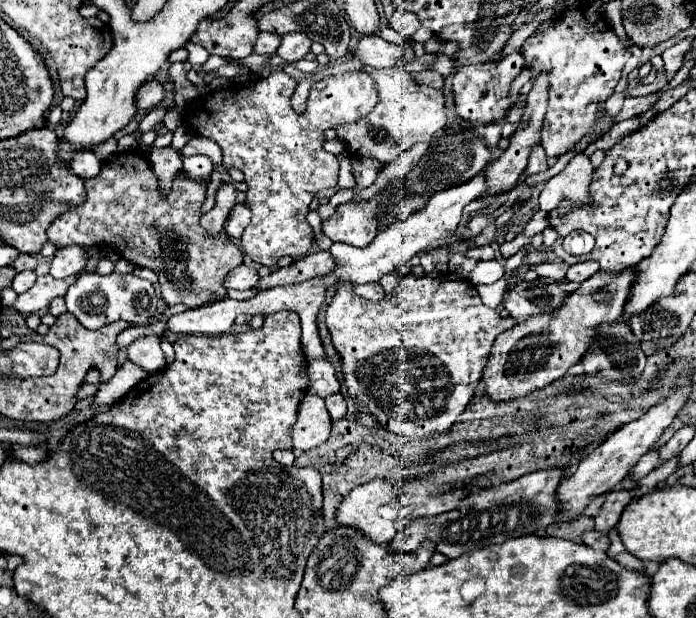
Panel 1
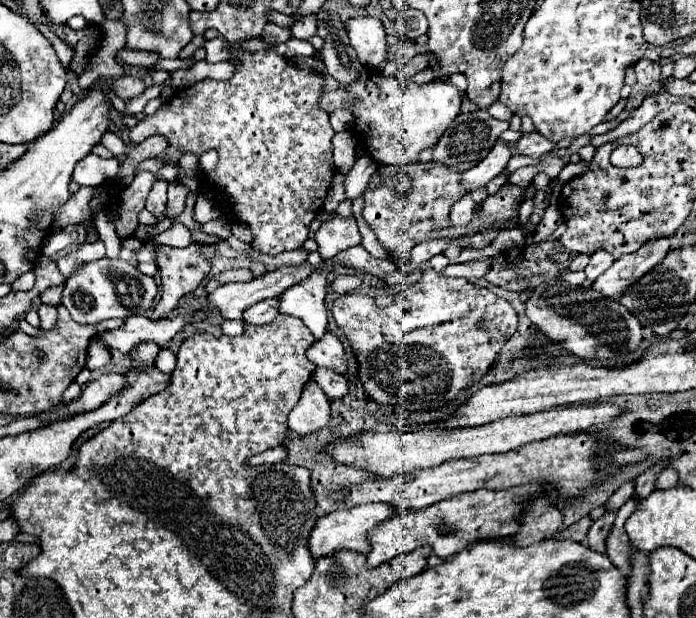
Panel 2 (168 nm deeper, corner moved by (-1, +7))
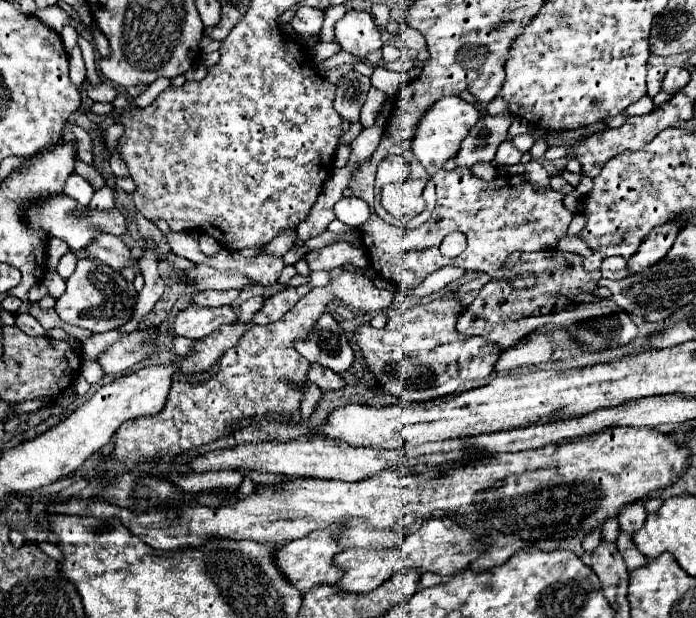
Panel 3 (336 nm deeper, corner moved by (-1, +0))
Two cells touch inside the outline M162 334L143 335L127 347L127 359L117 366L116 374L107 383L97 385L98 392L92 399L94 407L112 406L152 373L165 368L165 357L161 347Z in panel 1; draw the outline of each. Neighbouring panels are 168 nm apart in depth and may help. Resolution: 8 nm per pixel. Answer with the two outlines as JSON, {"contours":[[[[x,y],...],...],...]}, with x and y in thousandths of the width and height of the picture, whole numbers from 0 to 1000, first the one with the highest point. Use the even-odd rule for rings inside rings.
{"contours":[[[[233,540],[205,542],[182,561],[182,581],[208,597],[213,604],[226,604],[237,595],[237,578],[231,561]]],[[[180,584],[177,591],[168,592],[167,605],[154,620],[139,623],[141,634],[132,646],[135,659],[161,657],[185,636],[194,623],[213,612],[217,604],[194,591],[190,584]]]]}

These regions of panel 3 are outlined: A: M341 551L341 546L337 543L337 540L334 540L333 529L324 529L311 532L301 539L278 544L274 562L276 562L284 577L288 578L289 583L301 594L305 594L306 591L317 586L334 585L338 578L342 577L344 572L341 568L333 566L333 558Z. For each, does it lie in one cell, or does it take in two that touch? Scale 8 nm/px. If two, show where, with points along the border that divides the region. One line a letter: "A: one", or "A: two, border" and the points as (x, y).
A: one

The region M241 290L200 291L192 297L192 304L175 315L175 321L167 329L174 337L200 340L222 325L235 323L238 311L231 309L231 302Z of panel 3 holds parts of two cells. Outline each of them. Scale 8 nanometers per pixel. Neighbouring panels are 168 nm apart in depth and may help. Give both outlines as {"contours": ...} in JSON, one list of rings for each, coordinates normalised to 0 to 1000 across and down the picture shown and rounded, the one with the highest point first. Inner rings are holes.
{"contours":[[[[329,468],[328,471],[287,471],[276,481],[276,490],[287,497],[320,497],[329,495],[332,489],[343,481],[346,469]]],[[[276,490],[256,506],[251,519],[243,526],[241,539],[276,550],[292,549],[316,528],[342,518],[342,503],[332,500],[332,495],[287,497]]]]}

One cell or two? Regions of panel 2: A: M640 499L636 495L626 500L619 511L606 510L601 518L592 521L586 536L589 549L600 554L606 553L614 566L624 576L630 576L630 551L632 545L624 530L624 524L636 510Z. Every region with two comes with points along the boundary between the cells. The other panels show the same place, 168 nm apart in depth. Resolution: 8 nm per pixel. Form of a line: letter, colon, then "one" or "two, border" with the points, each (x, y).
A: two, border (618, 511), (604, 540), (604, 550), (606, 552)

